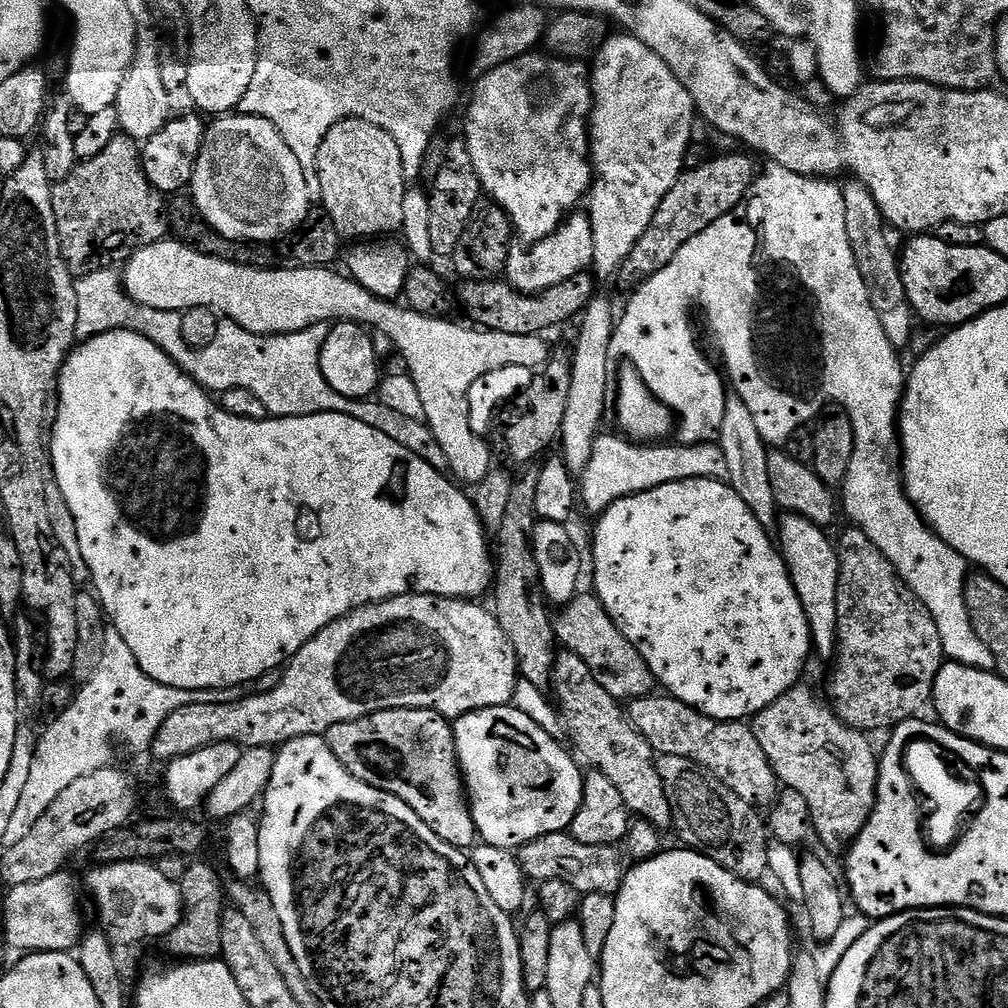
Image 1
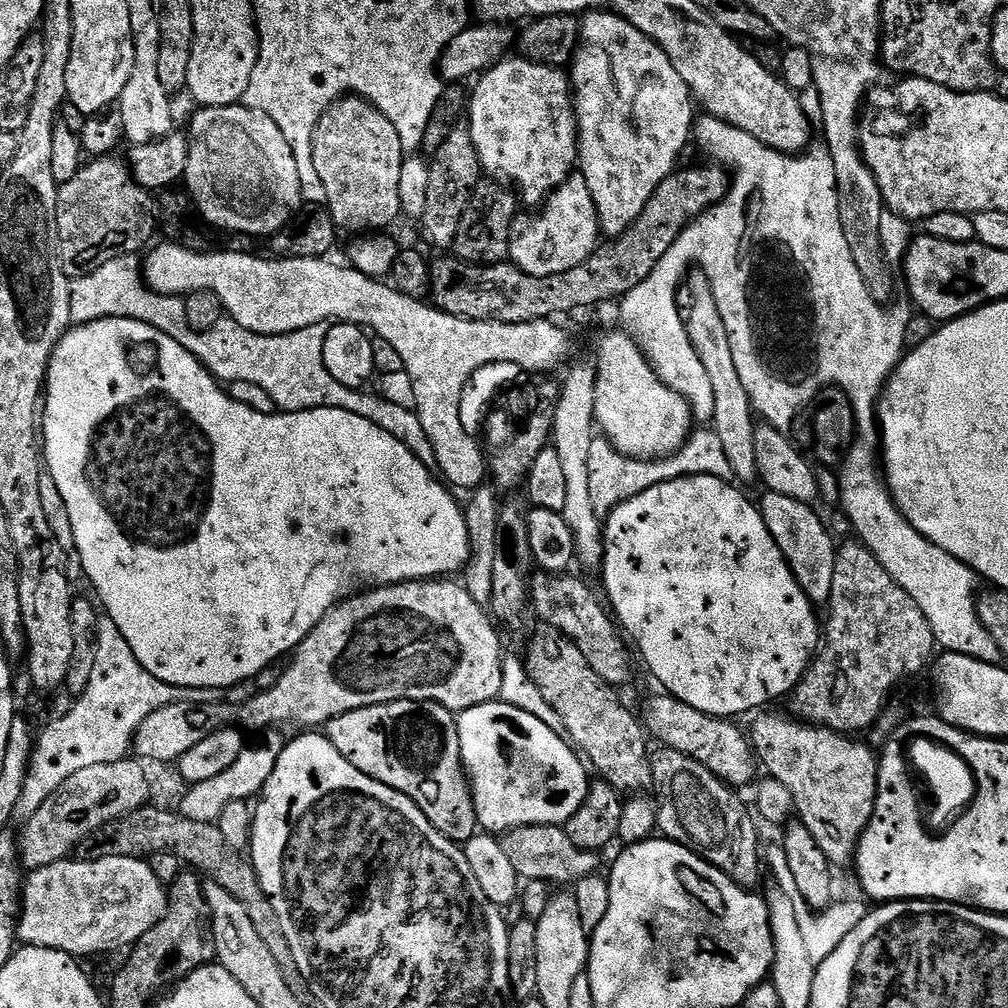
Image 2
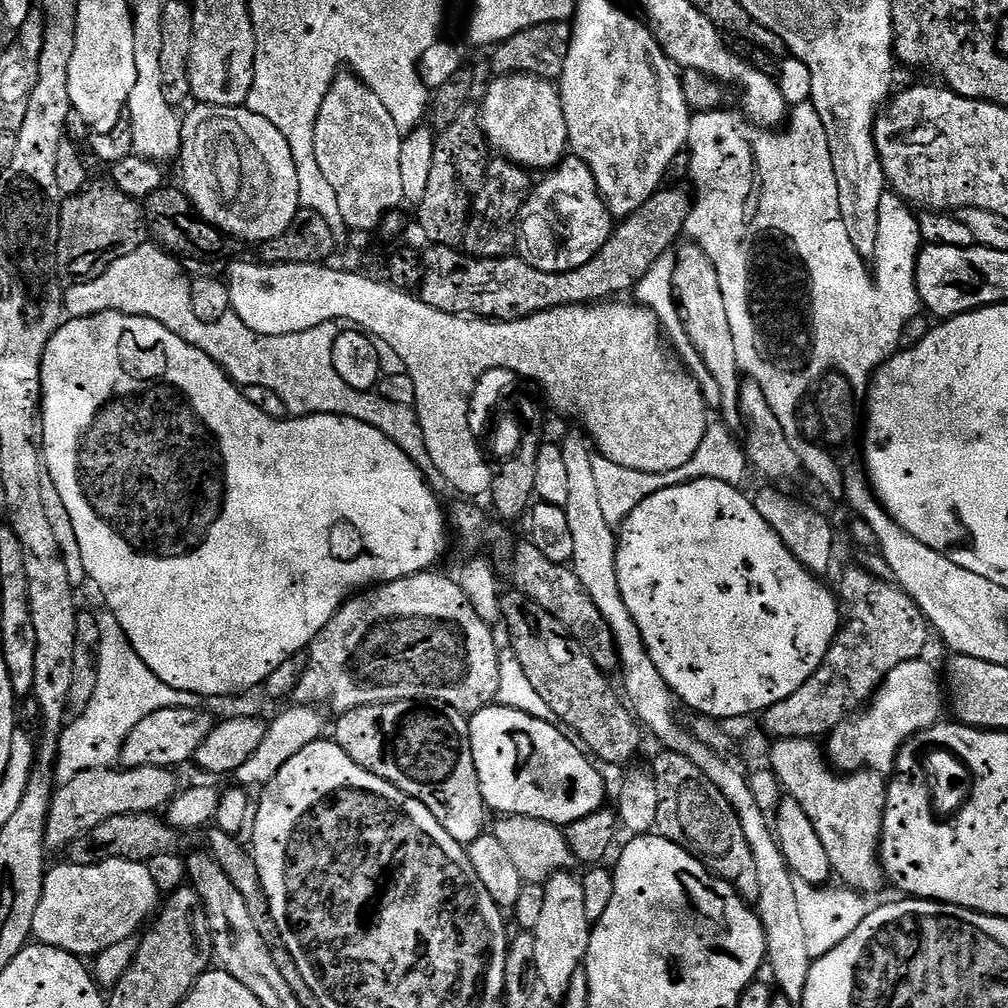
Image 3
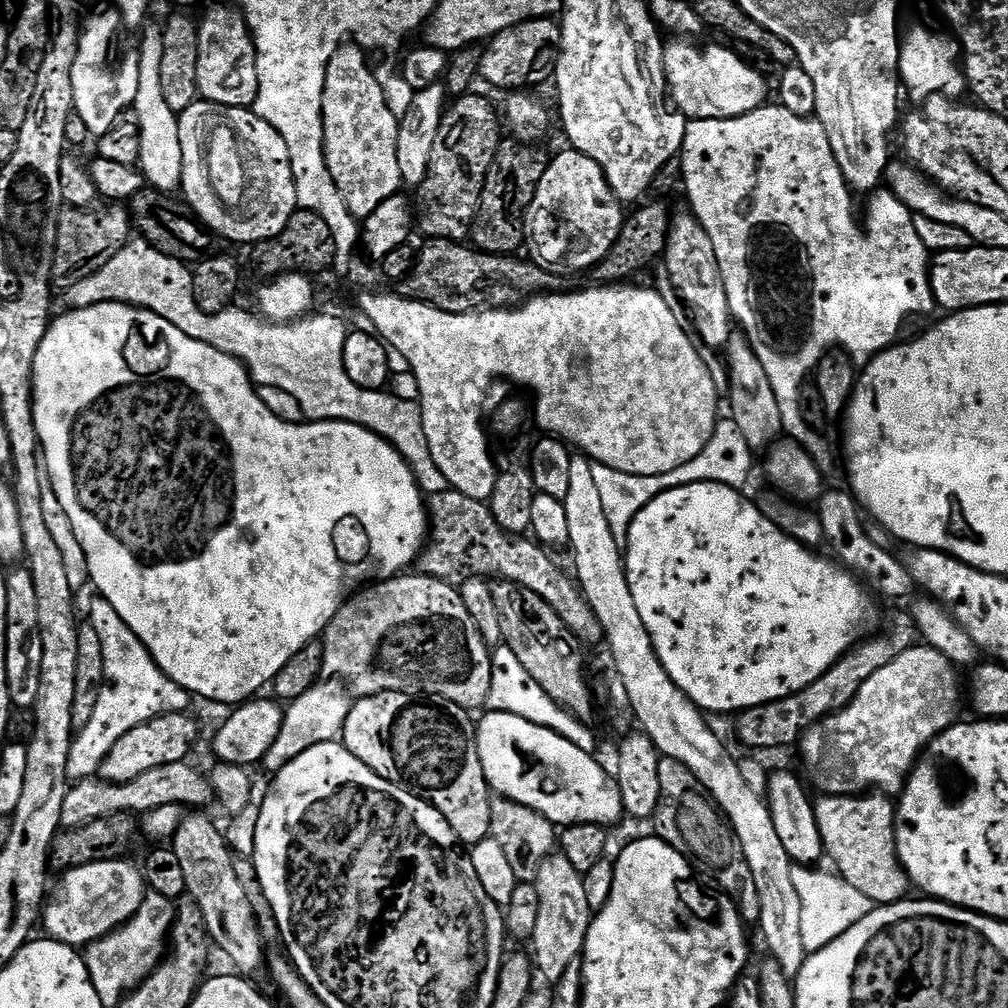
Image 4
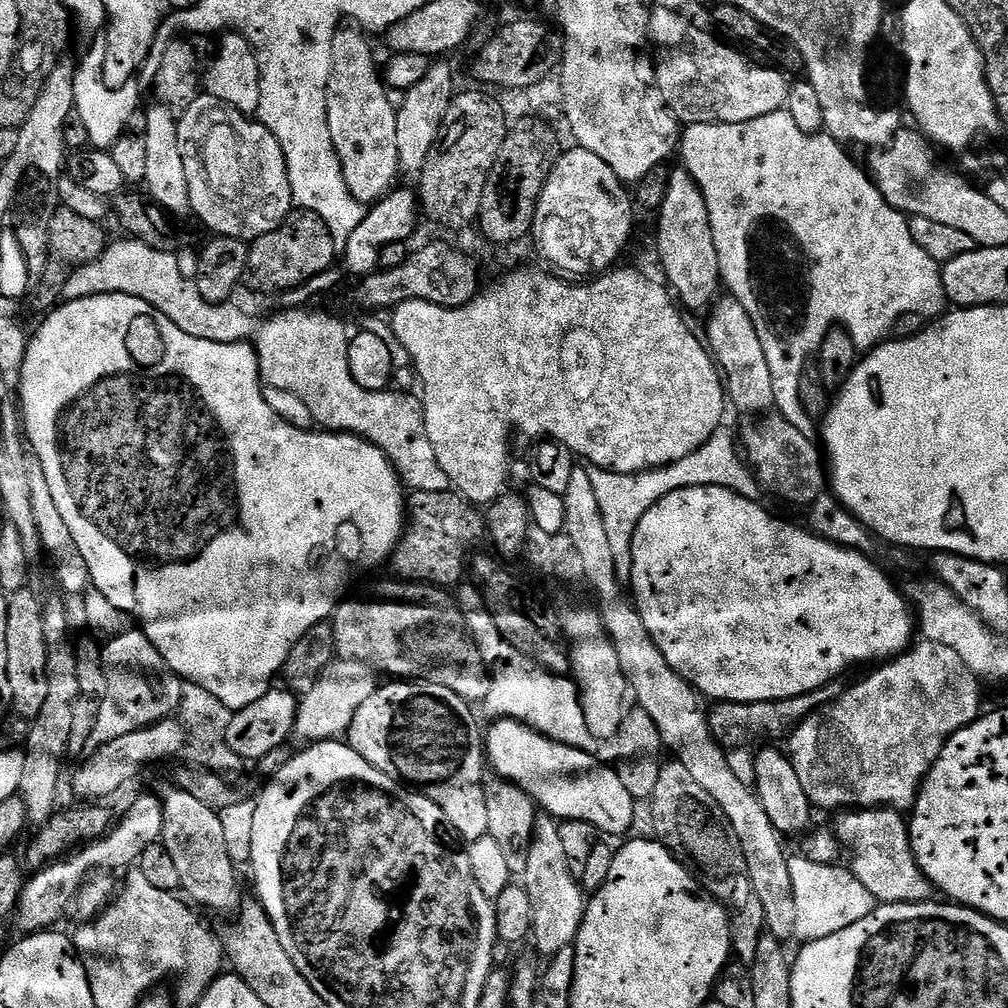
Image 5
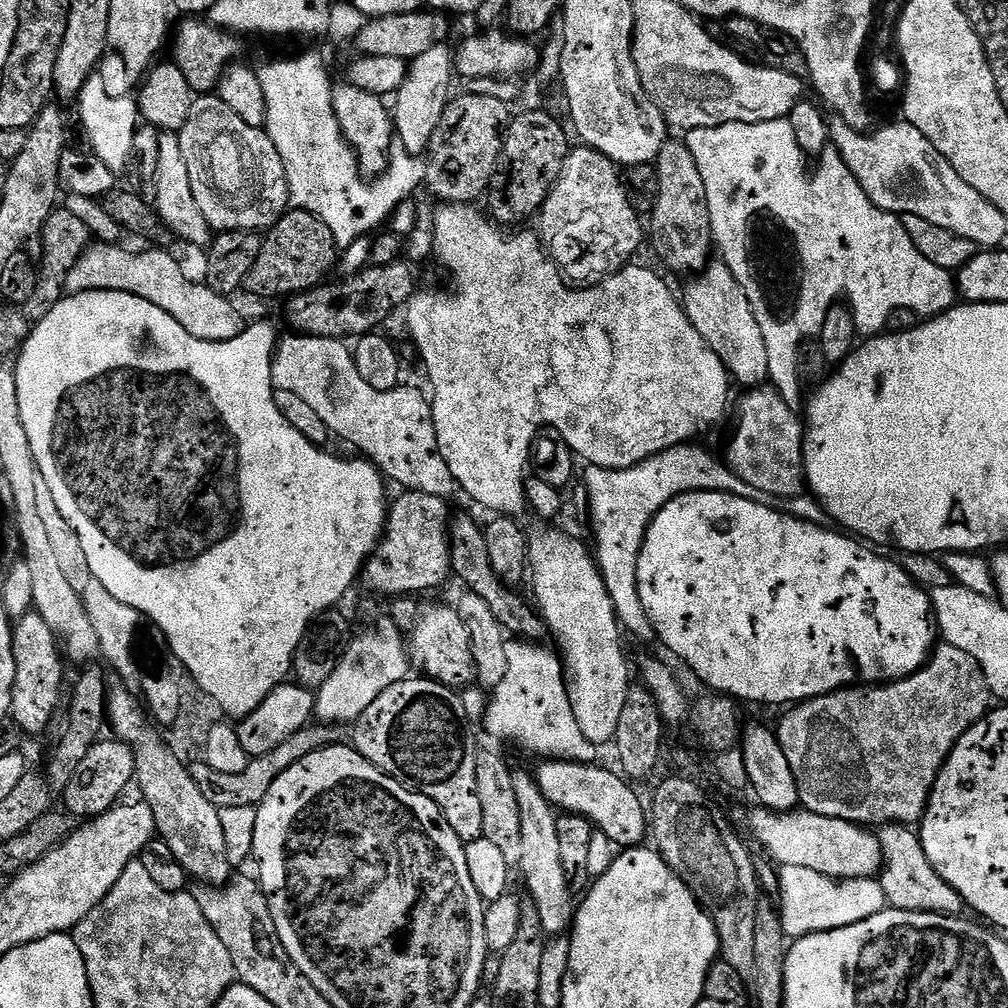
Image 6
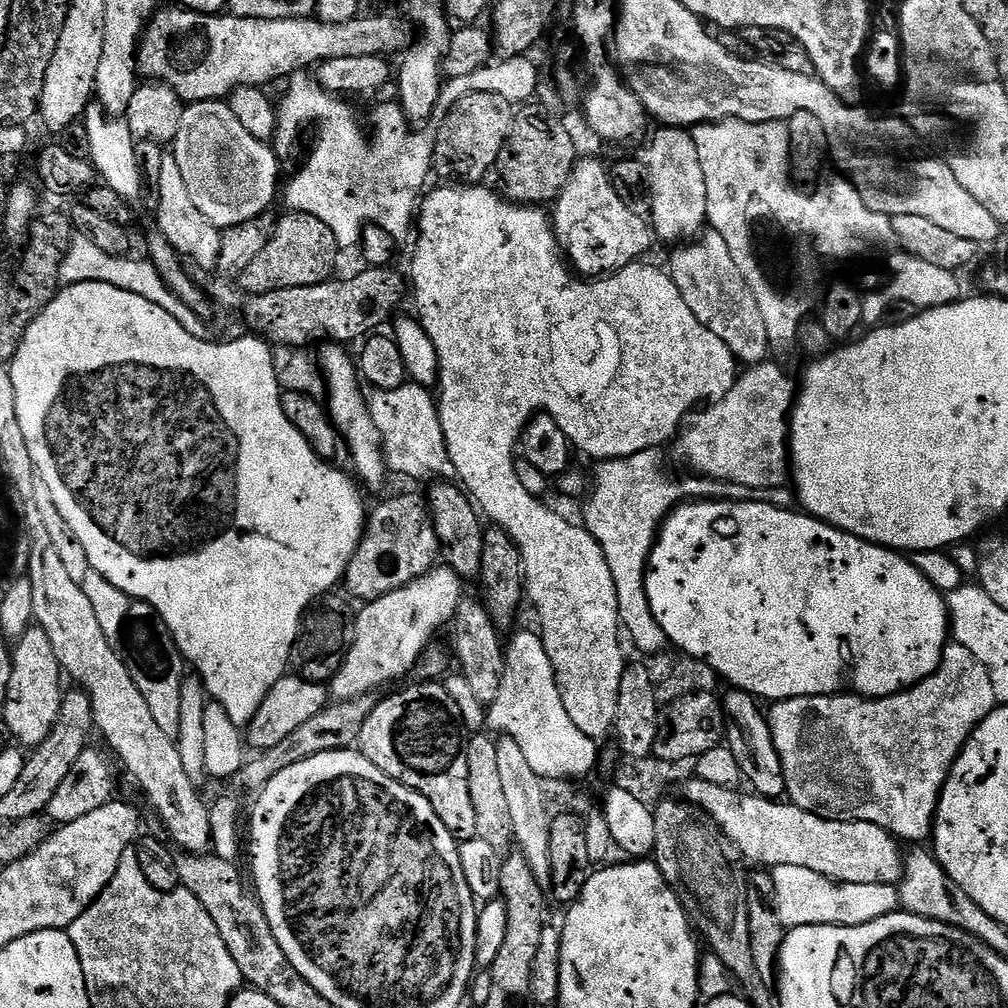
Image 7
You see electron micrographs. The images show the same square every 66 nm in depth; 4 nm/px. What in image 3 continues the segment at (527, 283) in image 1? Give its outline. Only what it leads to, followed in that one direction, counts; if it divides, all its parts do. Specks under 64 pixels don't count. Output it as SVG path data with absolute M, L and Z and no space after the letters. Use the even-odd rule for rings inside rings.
M568 154L528 194L518 217L518 255L534 270L565 272L586 266L612 237L614 217L596 188L586 162Z

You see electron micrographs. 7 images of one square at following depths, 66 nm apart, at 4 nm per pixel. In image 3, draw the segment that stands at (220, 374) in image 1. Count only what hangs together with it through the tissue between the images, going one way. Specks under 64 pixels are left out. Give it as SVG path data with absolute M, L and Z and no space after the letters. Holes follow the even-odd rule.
M145 242L138 250L125 256L119 256L110 267L102 270L92 279L69 283L64 288L64 311L74 320L103 312L121 312L131 316L154 318L158 322L162 322L162 326L166 326L166 330L178 334L178 338L182 338L182 342L190 342L190 346L194 346L198 350L202 350L202 354L214 358L217 366L235 384L244 388L266 386L266 390L274 390L274 394L278 394L278 398L282 398L282 402L286 402L289 413L293 417L349 416L358 422L366 422L370 426L382 430L382 434L386 434L386 438L393 440L420 467L420 473L424 475L433 492L440 494L443 493L442 490L445 491L446 485L442 474L438 470L438 466L434 466L434 462L430 458L430 450L426 450L426 438L422 434L422 426L415 407L398 406L398 402L386 402L386 398L382 398L379 394L359 392L346 386L346 382L342 382L342 378L338 378L338 370L334 370L334 342L340 336L341 329L335 323L320 324L317 328L285 336L263 336L246 327L242 318L238 318L231 310L222 318L218 318L218 322L202 322L202 318L197 318L194 314L194 305L190 302L192 280L189 277L184 277L180 264L181 261L177 257L165 252L163 248L155 243Z

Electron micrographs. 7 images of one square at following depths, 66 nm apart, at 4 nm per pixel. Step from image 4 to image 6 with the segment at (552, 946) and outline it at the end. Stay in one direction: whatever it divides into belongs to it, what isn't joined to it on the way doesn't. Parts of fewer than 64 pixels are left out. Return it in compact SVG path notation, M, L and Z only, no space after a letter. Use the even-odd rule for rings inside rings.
M513 771L514 794L518 794L518 808L522 821L522 858L518 865L518 870L522 872L531 901L538 910L539 918L542 920L543 930L547 935L561 935L570 927L575 919L576 904L572 896L572 889L566 882L566 874L562 869L562 853L559 850L558 828L557 828L557 811L551 805L546 797L542 794L540 785L536 783L535 775L531 771L519 772Z

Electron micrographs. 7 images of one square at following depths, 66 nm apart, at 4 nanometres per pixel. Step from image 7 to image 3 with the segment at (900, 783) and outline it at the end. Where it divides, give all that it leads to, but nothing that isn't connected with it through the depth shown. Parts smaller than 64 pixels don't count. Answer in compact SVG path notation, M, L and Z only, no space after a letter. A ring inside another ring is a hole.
M924 658L911 660L890 670L890 674L872 695L870 703L853 712L838 727L828 733L826 760L837 773L849 774L864 769L881 774L891 773L892 769L896 767L896 755L900 752L900 747L904 745L904 742L917 732L932 728L941 719L940 711L946 708L946 692L942 687L942 676L941 673L939 676L926 661L927 659Z

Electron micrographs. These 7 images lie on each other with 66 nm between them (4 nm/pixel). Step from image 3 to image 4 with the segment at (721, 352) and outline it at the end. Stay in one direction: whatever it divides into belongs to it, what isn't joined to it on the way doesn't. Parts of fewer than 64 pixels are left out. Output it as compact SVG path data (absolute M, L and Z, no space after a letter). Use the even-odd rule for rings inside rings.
M683 211L671 213L672 221L668 227L668 241L664 247L662 265L668 271L668 280L672 283L677 298L684 303L684 308L692 319L690 328L698 337L699 343L705 349L724 350L728 347L728 324L732 320L732 311L728 308L726 286L722 282L722 270L718 266L718 254L714 254L714 242L710 242L710 236L696 221L696 217L691 211Z

